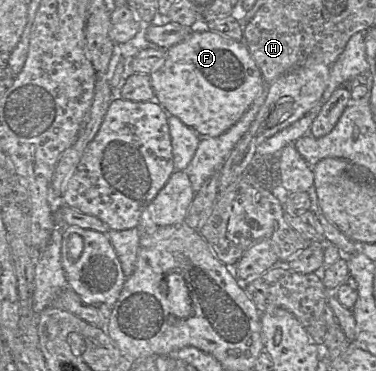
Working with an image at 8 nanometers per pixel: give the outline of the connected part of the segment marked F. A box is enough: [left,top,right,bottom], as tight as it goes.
[150,27,266,137]

